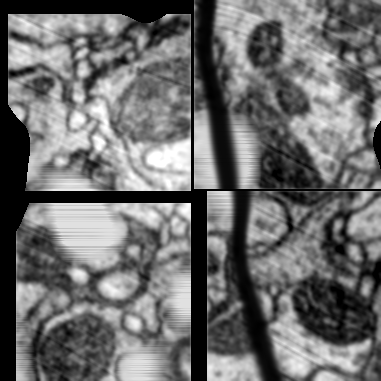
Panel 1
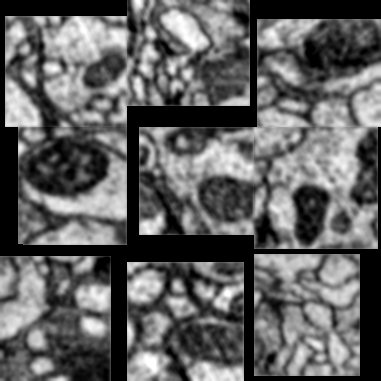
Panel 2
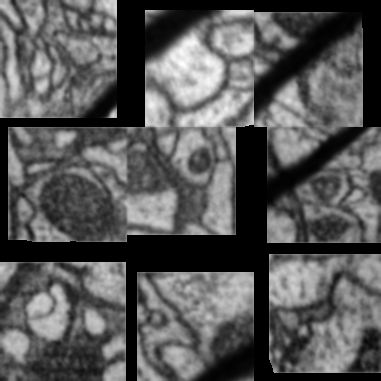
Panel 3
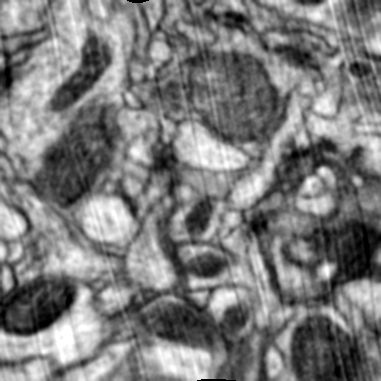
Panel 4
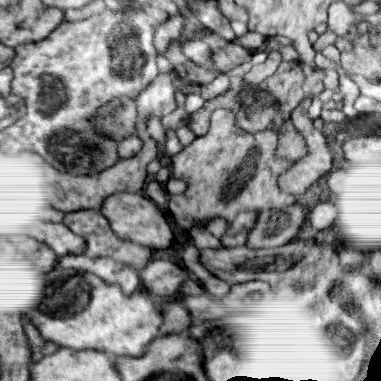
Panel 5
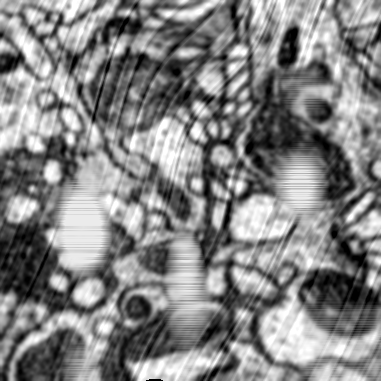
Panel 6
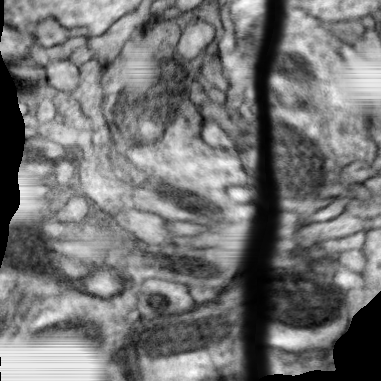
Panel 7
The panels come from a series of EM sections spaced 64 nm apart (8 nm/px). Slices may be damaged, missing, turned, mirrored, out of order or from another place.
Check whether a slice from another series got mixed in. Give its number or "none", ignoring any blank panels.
none

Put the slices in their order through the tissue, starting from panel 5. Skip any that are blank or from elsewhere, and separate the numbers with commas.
5, 2, 7, 6, 1, 4, 3

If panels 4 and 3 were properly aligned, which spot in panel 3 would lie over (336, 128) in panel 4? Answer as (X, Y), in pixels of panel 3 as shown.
(303, 126)

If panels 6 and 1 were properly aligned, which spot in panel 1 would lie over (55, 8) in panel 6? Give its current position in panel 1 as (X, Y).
(90, 32)

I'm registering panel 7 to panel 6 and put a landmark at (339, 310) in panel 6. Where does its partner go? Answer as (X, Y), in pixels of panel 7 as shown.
(295, 303)

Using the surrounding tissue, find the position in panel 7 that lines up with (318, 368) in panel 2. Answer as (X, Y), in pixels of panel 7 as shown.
(62, 129)

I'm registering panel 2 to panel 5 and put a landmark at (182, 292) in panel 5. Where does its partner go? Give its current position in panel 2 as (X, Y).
(176, 296)

